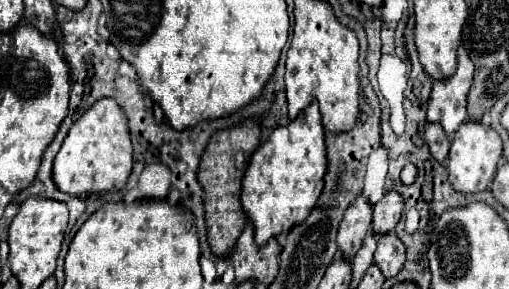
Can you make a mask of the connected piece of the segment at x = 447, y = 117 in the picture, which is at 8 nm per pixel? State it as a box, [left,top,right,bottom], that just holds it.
[426,46,474,136]

